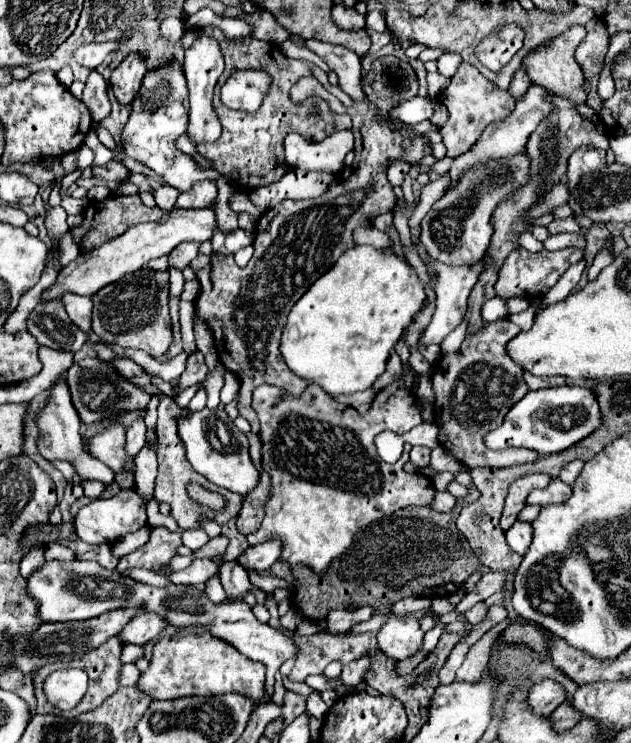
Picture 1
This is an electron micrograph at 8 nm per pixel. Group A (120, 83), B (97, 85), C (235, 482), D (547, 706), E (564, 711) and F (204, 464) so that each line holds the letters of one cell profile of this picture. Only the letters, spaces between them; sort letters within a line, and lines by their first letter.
A
B
C F
D
E

